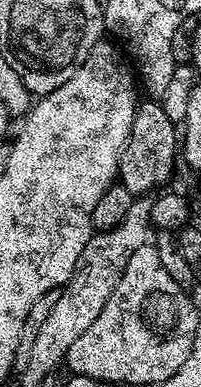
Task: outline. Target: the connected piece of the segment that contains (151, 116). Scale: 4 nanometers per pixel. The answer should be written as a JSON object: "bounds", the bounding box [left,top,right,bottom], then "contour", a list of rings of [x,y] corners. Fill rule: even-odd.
{"bounds":[118,102,178,196],"contour":[[[141,102],[134,113],[134,121],[130,125],[128,144],[120,155],[118,181],[134,196],[147,196],[157,189],[163,188],[172,175],[176,163],[178,167],[178,127],[166,117],[159,102]]]}

